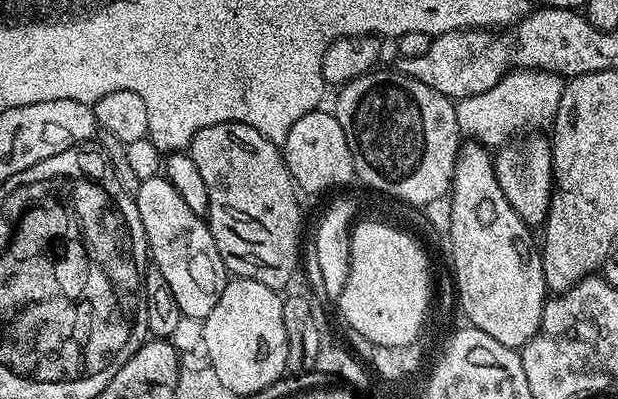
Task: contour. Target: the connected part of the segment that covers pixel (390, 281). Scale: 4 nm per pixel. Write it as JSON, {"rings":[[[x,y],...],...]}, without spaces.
{"rings":[[[381,221],[361,223],[352,226],[350,274],[339,298],[344,324],[383,348],[403,348],[420,335],[429,309],[429,261],[403,230]]]}

